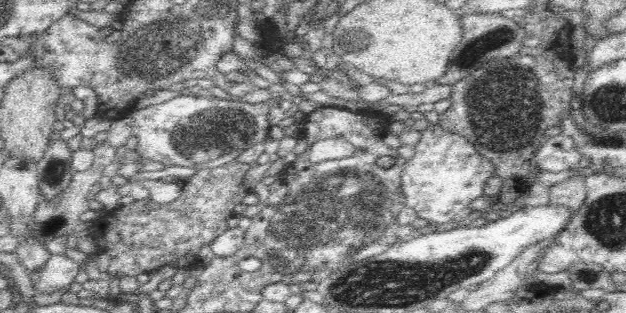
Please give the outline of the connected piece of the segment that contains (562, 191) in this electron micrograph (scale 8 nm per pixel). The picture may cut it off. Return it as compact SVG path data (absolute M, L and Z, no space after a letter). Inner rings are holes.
M576 175L574 177L570 177L561 182L558 182L557 184L554 184L552 187L549 188L549 203L548 204L552 204L553 207L564 207L565 209L567 209L567 211L569 211L569 213L571 214L571 219L569 220L569 223L570 221L572 221L572 219L574 219L574 216L576 215L576 213L578 213L578 211L582 209L582 204L584 203L584 200L585 200L584 181L585 181L584 177Z

